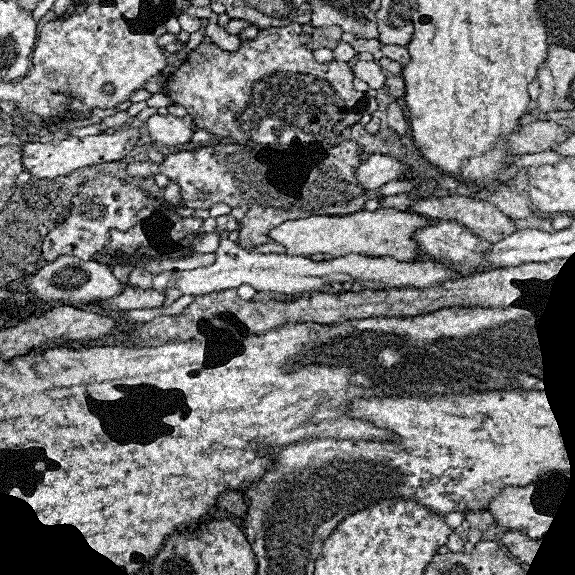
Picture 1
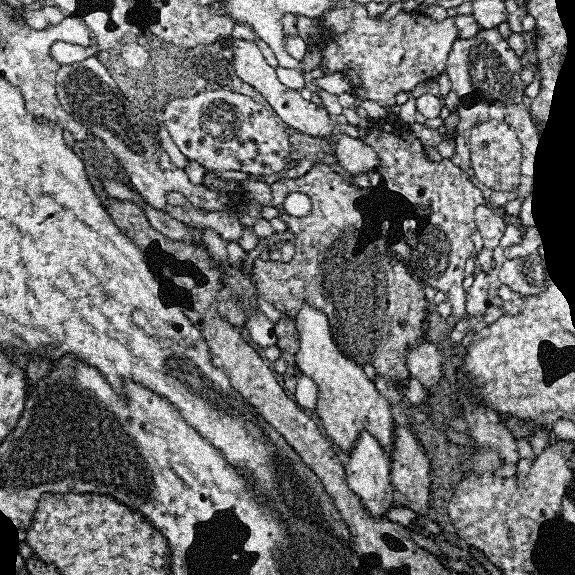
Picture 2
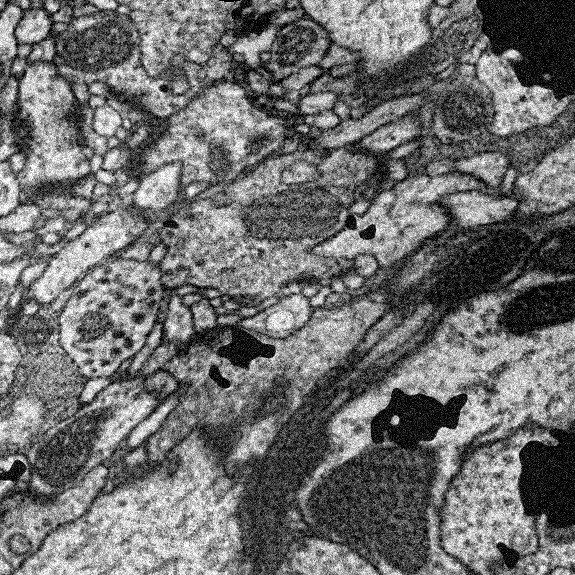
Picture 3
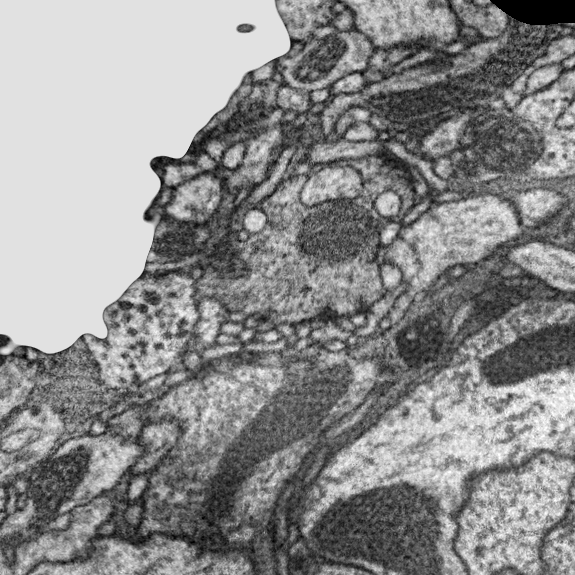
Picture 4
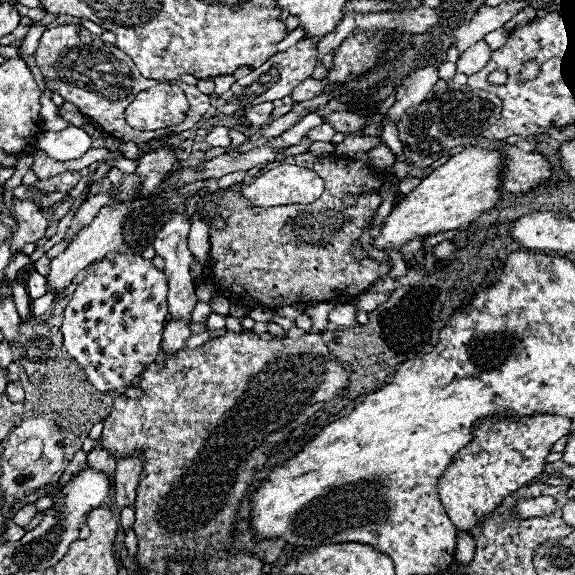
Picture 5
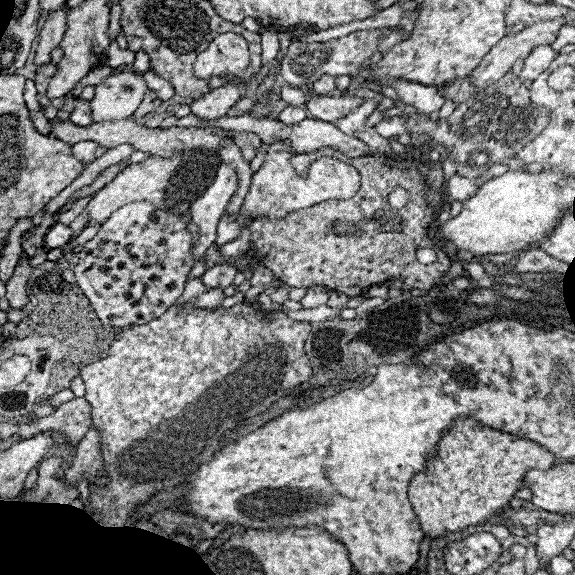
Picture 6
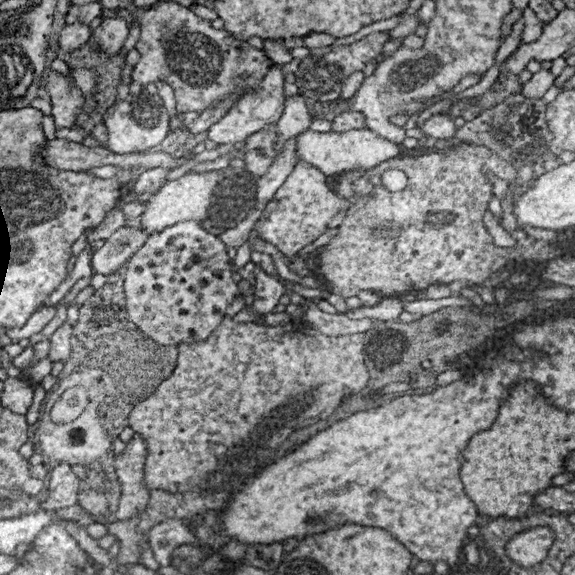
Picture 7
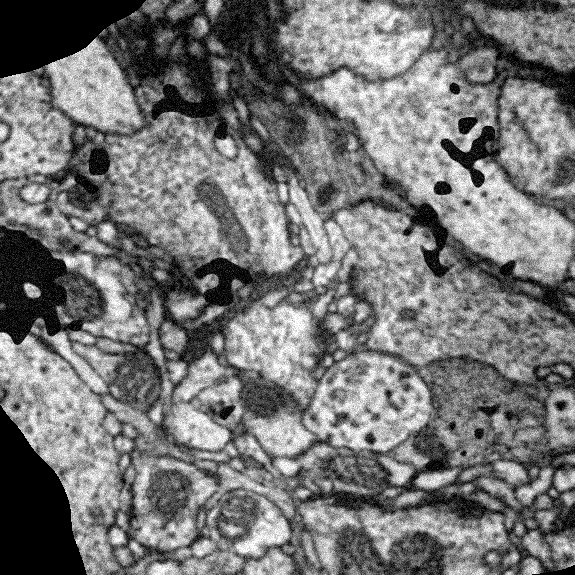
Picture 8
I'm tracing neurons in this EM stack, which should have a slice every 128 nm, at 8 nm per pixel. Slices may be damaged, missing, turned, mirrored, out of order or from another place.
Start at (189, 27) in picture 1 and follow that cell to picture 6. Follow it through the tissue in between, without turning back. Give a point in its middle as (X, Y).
(119, 96)

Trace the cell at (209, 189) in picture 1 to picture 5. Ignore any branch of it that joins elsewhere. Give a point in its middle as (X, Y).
(292, 253)

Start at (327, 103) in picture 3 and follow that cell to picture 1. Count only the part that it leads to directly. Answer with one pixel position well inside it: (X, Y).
(371, 72)

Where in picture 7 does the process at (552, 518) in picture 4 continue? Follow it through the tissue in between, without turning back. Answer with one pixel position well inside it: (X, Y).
(504, 466)

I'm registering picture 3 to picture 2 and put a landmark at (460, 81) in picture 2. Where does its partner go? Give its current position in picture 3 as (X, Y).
(91, 78)

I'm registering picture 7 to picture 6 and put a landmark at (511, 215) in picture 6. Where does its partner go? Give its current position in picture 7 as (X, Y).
(560, 202)

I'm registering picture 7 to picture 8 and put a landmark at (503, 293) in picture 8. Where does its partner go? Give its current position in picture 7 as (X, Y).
(219, 453)

